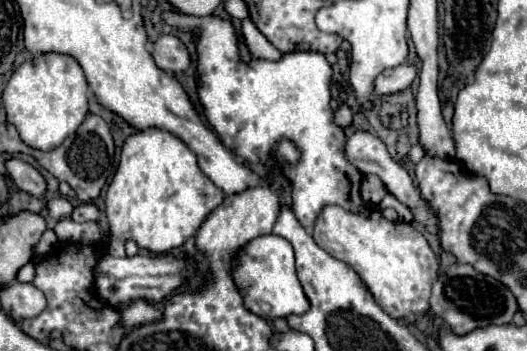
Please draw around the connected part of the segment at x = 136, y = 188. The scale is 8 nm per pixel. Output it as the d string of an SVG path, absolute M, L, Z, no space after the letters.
M160 128L134 132L124 140L120 166L106 192L106 216L112 234L110 254L124 256L126 240L134 240L154 254L180 248L222 200L224 192L204 176L196 154L180 138Z

